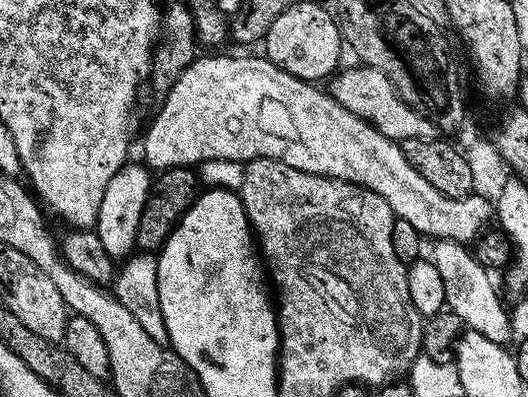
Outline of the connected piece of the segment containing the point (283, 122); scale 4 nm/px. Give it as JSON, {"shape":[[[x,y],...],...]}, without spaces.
{"shape":[[[210,53],[208,57],[203,55],[197,56],[196,59],[188,66],[184,72],[173,80],[169,91],[163,96],[163,101],[156,117],[153,119],[150,127],[146,131],[142,149],[144,151],[145,164],[154,171],[168,170],[171,167],[195,166],[204,163],[206,160],[234,160],[236,162],[249,163],[256,159],[270,159],[282,161],[284,165],[290,166],[292,169],[298,169],[299,172],[310,173],[314,176],[326,176],[328,179],[345,180],[348,183],[357,184],[360,187],[368,188],[374,193],[378,193],[380,197],[388,205],[395,218],[402,219],[413,225],[414,229],[418,229],[422,237],[433,240],[450,240],[462,244],[475,240],[481,234],[482,229],[487,228],[493,220],[495,214],[495,206],[490,199],[486,199],[473,193],[466,198],[446,197],[438,192],[434,185],[426,178],[422,177],[416,169],[410,165],[409,159],[405,156],[403,146],[397,141],[386,137],[382,133],[378,133],[376,127],[371,123],[366,123],[364,119],[358,118],[356,114],[350,113],[349,110],[339,105],[335,98],[329,92],[320,91],[313,82],[304,79],[298,79],[293,74],[286,73],[285,70],[274,65],[267,59],[267,56],[258,55],[216,55],[220,53]]]}

